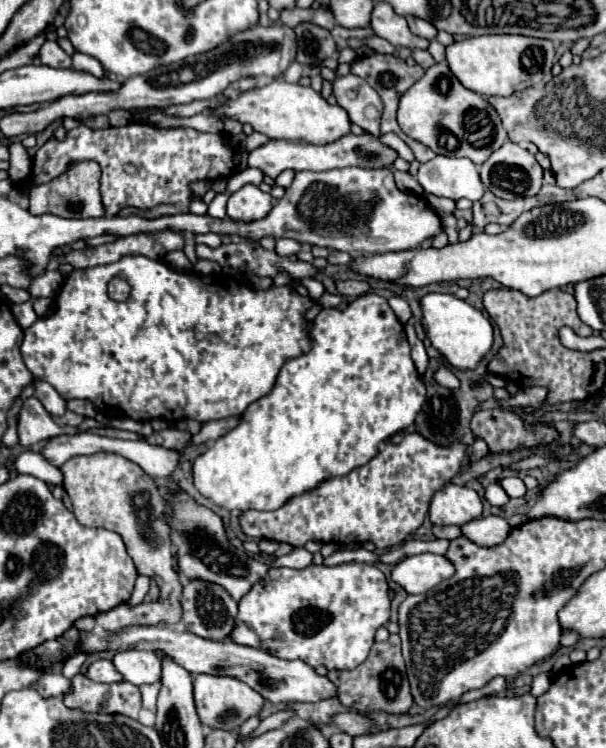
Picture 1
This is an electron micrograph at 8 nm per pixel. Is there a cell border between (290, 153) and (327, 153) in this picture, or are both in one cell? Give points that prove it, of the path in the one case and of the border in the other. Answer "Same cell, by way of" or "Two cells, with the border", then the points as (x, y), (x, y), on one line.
Same cell, by way of (310, 155)

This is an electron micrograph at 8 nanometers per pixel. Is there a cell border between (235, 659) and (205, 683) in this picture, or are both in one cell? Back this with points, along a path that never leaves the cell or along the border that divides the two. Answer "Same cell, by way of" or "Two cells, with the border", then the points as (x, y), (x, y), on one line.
Two cells, with the border (197, 675), (213, 674), (214, 676), (238, 678), (238, 680), (248, 684), (258, 694), (261, 694), (267, 703)

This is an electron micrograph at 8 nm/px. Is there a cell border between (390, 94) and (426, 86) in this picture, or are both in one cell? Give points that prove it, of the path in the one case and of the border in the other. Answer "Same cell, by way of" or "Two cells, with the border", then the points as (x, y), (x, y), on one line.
Two cells, with the border (425, 71), (424, 75), (400, 98), (397, 109), (397, 121), (406, 136), (417, 140), (417, 143), (428, 146), (437, 155)

